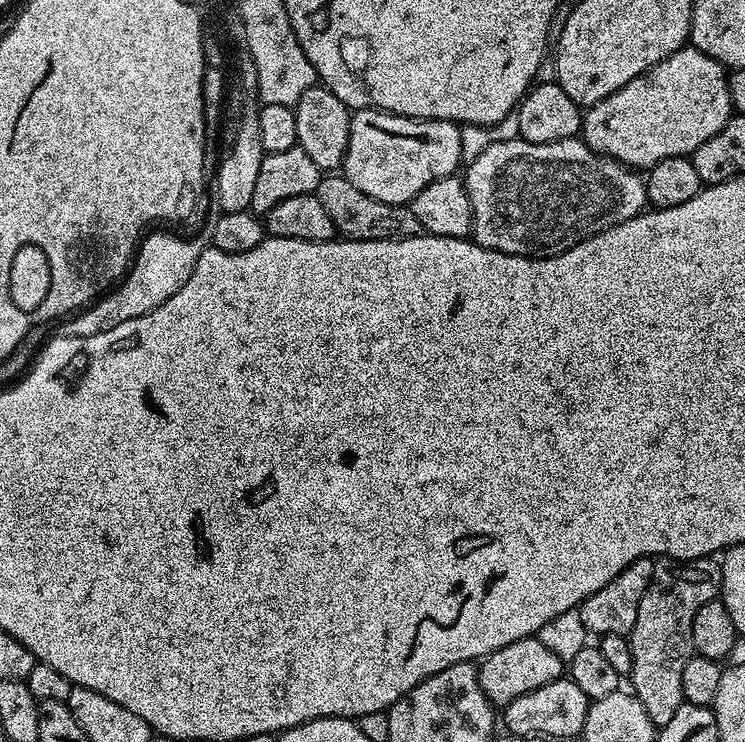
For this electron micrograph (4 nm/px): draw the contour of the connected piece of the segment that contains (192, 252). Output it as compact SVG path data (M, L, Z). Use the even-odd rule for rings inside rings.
M214 199L209 201L209 208L204 228L190 240L168 234L166 230L154 230L140 242L128 272L110 291L99 297L90 307L65 319L59 328L59 335L64 337L93 337L94 334L105 333L128 322L132 318L141 317L151 309L156 309L164 301L185 285L197 264L198 258L212 241L213 228L221 217L222 210Z

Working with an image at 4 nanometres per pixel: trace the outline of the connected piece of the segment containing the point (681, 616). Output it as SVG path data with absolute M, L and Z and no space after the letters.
M657 559L654 563L654 574L646 594L642 594L642 602L638 602L638 622L634 622L630 633L632 642L632 674L631 691L645 707L650 722L655 726L663 726L678 714L680 705L685 703L682 694L682 669L694 651L691 640L694 616L706 602L717 599L722 586L722 570L715 559L703 560L669 560Z

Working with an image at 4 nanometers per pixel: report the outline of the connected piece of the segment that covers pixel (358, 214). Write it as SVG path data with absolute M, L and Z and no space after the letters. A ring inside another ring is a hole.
M343 174L325 175L314 194L322 202L326 214L330 214L330 222L337 233L349 240L405 240L424 232L422 222L414 218L411 207L378 202L378 198L370 198L370 194L362 194L362 190L358 190L358 186L354 186Z

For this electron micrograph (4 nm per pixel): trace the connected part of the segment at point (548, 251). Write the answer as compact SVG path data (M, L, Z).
M519 138L494 142L490 146L486 146L486 150L482 150L482 154L478 154L478 158L467 161L466 168L468 168L468 173L463 173L462 179L466 186L466 194L470 194L470 206L472 207L471 239L484 248L511 256L557 256L570 250L575 244L581 244L587 236L593 236L610 226L639 216L641 212L645 211L648 204L647 188L644 185L645 177L639 171L629 168L627 164L618 163L611 156L599 156L580 138L546 142L545 144L531 144Z

